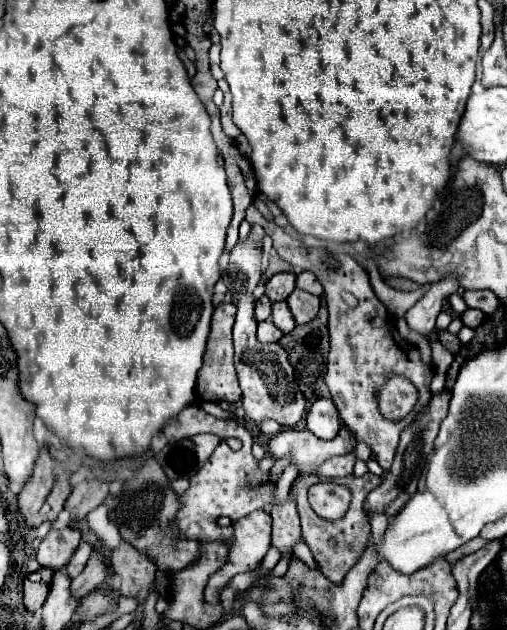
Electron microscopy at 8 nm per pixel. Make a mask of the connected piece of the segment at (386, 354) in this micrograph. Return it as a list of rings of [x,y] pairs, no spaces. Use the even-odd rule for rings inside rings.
[[[249,206],[247,220],[251,224],[261,224],[265,228],[265,232],[273,238],[273,248],[279,252],[283,260],[287,260],[291,266],[299,266],[301,270],[311,270],[317,276],[317,280],[323,284],[325,298],[327,298],[327,310],[329,310],[329,336],[331,336],[331,352],[327,356],[325,382],[329,386],[329,392],[333,396],[333,402],[339,410],[343,424],[351,430],[351,434],[357,440],[367,442],[373,448],[379,466],[383,470],[389,470],[393,456],[395,456],[395,448],[399,444],[401,430],[409,426],[409,422],[413,422],[415,414],[423,406],[427,406],[431,398],[431,390],[429,390],[429,384],[433,378],[431,364],[425,364],[417,348],[413,344],[407,344],[399,336],[391,314],[381,304],[381,300],[375,296],[369,284],[367,272],[349,254],[305,246],[299,238],[285,232],[285,228],[273,226],[271,222],[267,222],[257,212],[255,206]],[[341,292],[353,294],[357,300],[357,306],[349,306],[343,300]],[[397,374],[413,382],[413,386],[419,392],[419,400],[409,416],[393,422],[393,420],[387,420],[379,412],[377,394],[385,386],[385,382]]]

